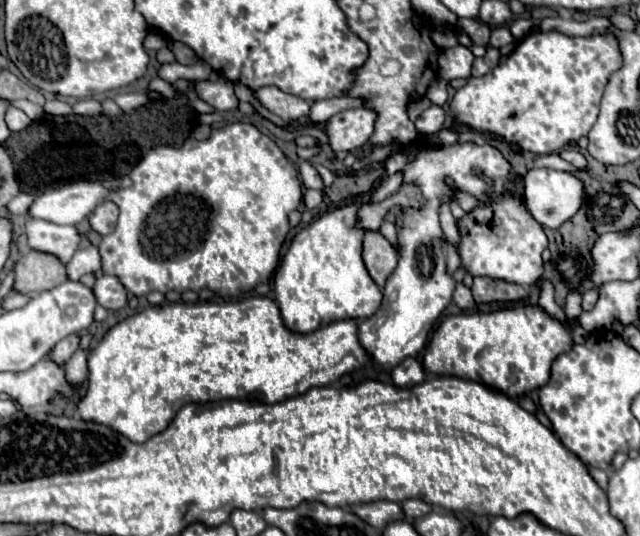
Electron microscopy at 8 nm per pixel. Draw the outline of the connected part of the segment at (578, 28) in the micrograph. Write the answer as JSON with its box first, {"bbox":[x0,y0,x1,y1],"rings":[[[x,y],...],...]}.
{"bbox":[540,16,612,36],"rings":[[[604,16],[590,18],[586,22],[576,22],[576,20],[566,20],[566,18],[544,18],[540,22],[542,32],[558,30],[558,32],[570,34],[570,36],[592,36],[592,34],[606,32],[608,28],[612,28],[612,22]]]}

